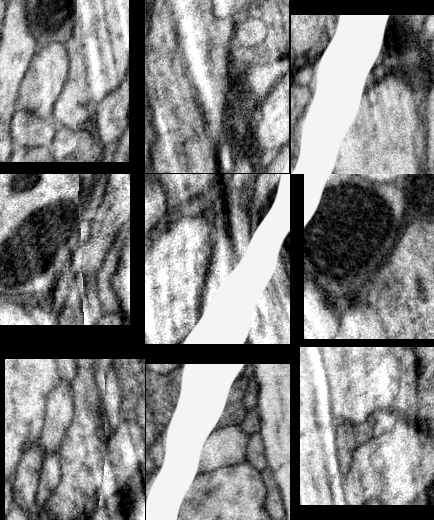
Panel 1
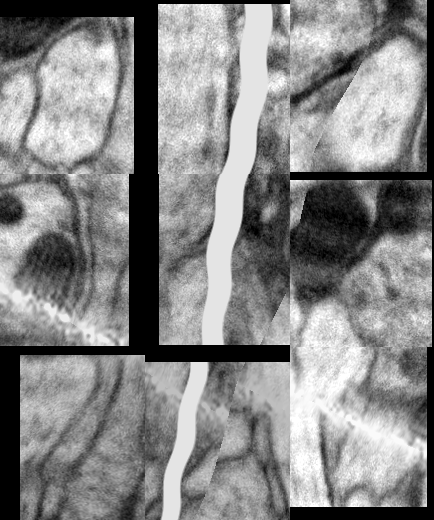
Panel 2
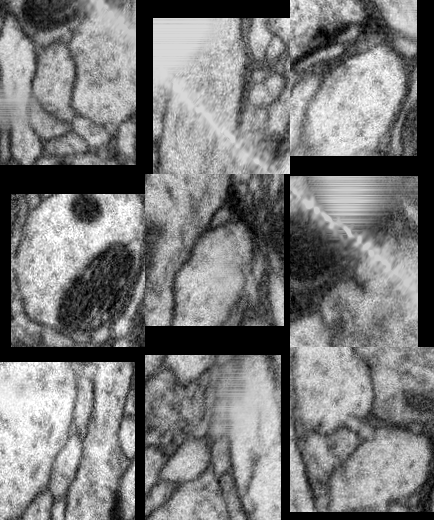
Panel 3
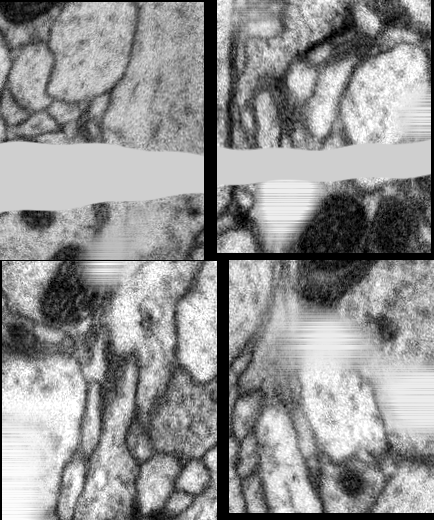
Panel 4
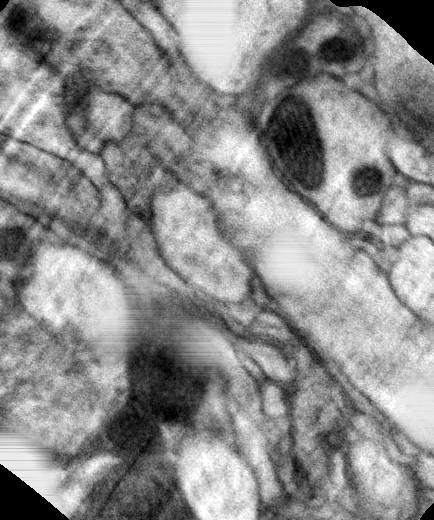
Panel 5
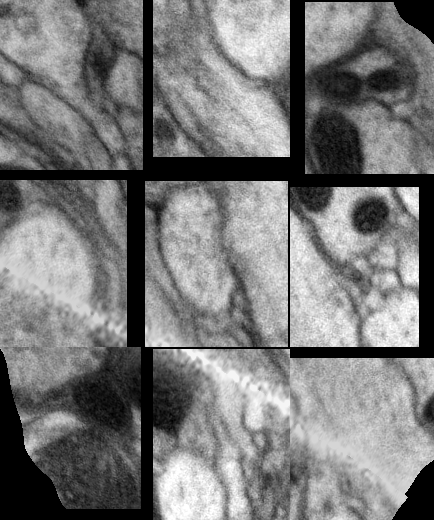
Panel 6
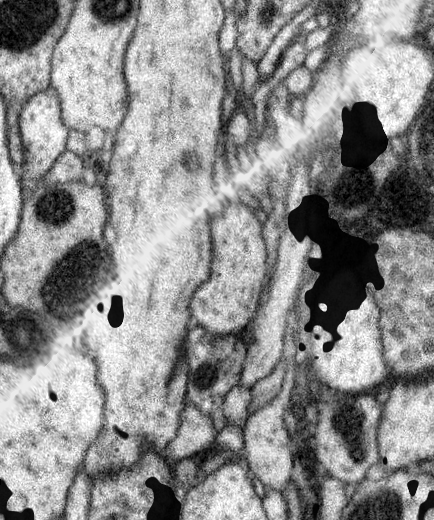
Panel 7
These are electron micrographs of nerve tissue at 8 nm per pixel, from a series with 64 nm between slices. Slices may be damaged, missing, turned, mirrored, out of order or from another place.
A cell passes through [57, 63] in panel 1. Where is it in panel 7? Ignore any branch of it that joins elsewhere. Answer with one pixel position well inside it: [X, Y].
[45, 134]

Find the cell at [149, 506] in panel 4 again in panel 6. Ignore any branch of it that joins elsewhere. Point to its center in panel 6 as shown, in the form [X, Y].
[122, 85]

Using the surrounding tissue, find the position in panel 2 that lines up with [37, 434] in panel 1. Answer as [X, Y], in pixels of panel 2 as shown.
[50, 448]

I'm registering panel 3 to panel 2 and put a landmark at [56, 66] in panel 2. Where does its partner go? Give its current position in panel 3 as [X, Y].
[90, 37]

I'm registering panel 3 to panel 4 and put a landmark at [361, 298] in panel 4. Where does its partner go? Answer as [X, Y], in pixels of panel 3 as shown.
[350, 295]

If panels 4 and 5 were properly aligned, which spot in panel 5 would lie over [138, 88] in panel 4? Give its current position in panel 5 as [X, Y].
[371, 294]

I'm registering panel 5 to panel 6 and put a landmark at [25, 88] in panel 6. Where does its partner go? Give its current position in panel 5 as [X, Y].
[10, 149]

